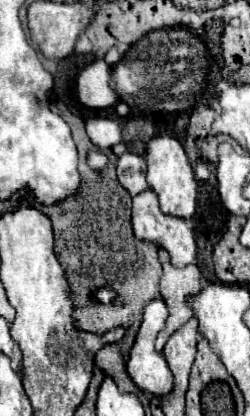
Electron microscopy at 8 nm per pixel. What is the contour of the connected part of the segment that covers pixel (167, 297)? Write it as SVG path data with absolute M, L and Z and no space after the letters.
M160 248L160 262L164 268L164 274L160 278L160 294L162 300L166 302L170 316L166 320L164 330L158 334L156 340L156 350L162 352L166 340L186 322L194 316L192 308L188 306L188 296L196 296L200 292L200 270L196 264L188 264L184 268L176 268L170 262L170 256L164 248Z

